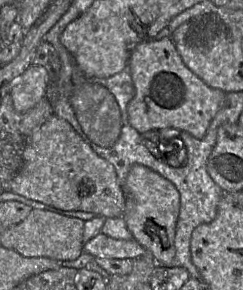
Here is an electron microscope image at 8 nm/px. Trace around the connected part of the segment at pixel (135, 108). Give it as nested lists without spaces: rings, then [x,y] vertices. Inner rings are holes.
[[[170,37],[149,40],[136,45],[130,53],[128,68],[135,87],[135,96],[127,105],[128,121],[139,134],[149,130],[175,128],[188,132],[199,140],[205,137],[211,121],[225,103],[226,92],[209,87],[189,70]]]

